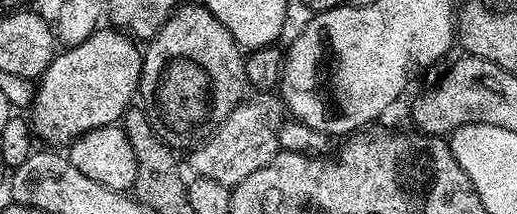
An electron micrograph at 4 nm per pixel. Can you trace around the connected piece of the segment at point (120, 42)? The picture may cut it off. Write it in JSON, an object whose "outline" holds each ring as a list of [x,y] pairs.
{"outline":[[[103,26],[87,40],[60,51],[37,81],[34,103],[29,108],[29,123],[34,135],[38,139],[40,136],[47,143],[44,145],[67,146],[89,130],[97,130],[110,124],[118,125],[124,112],[132,107],[131,99],[136,99],[139,91],[143,57],[138,46],[140,47],[130,35],[111,26]]]}

